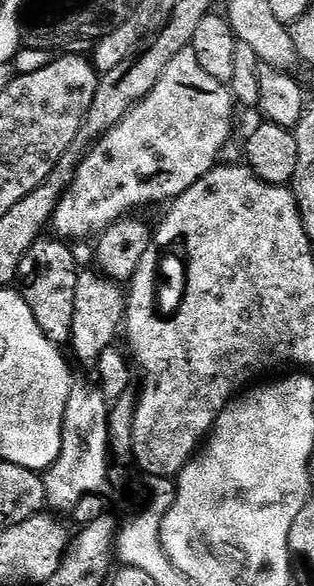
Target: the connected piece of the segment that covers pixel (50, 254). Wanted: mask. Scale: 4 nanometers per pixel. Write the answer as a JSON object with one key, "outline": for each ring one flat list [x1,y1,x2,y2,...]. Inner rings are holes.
{"outline":[[39,239,32,243,24,255,18,268,16,289,22,294,24,303,28,303,32,315,36,315,40,331,44,331,44,335,48,335,48,339,52,339,55,345,66,347,72,341,72,311,76,307,76,283,80,266,70,250,73,248,65,240,46,240]]}

